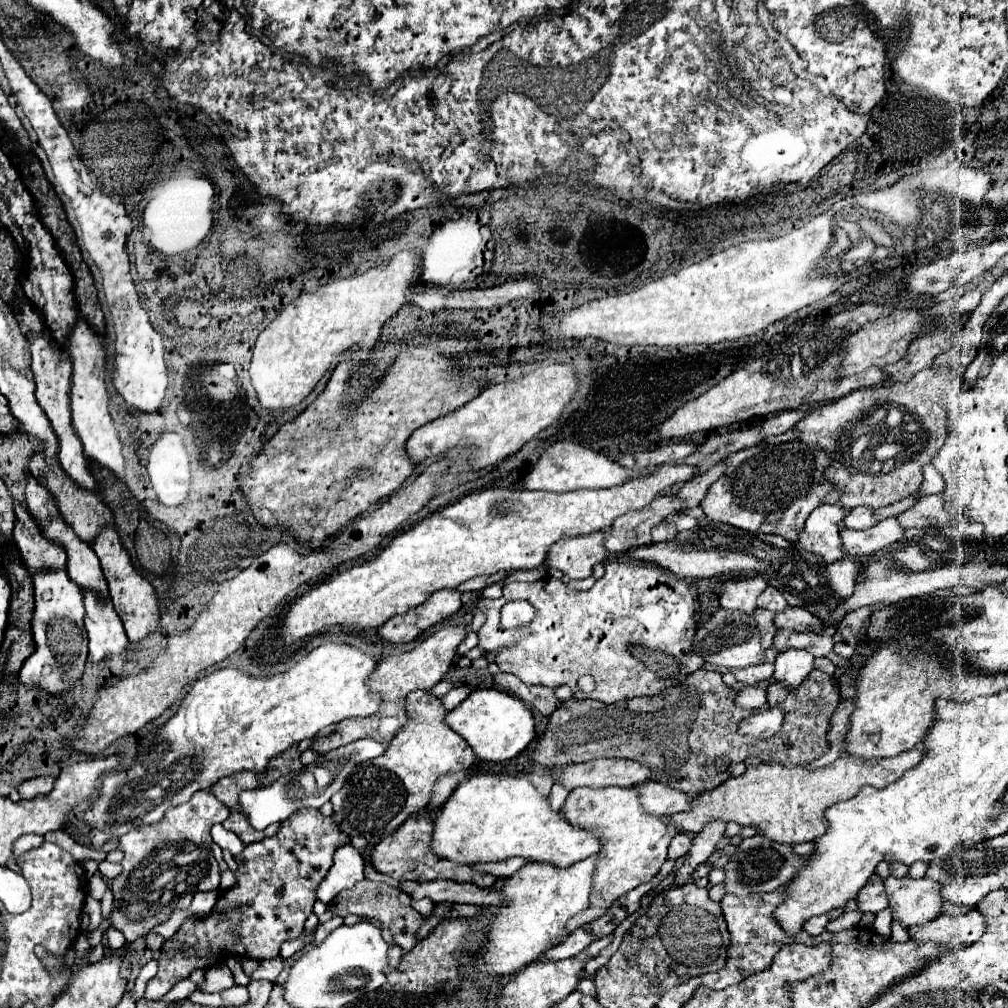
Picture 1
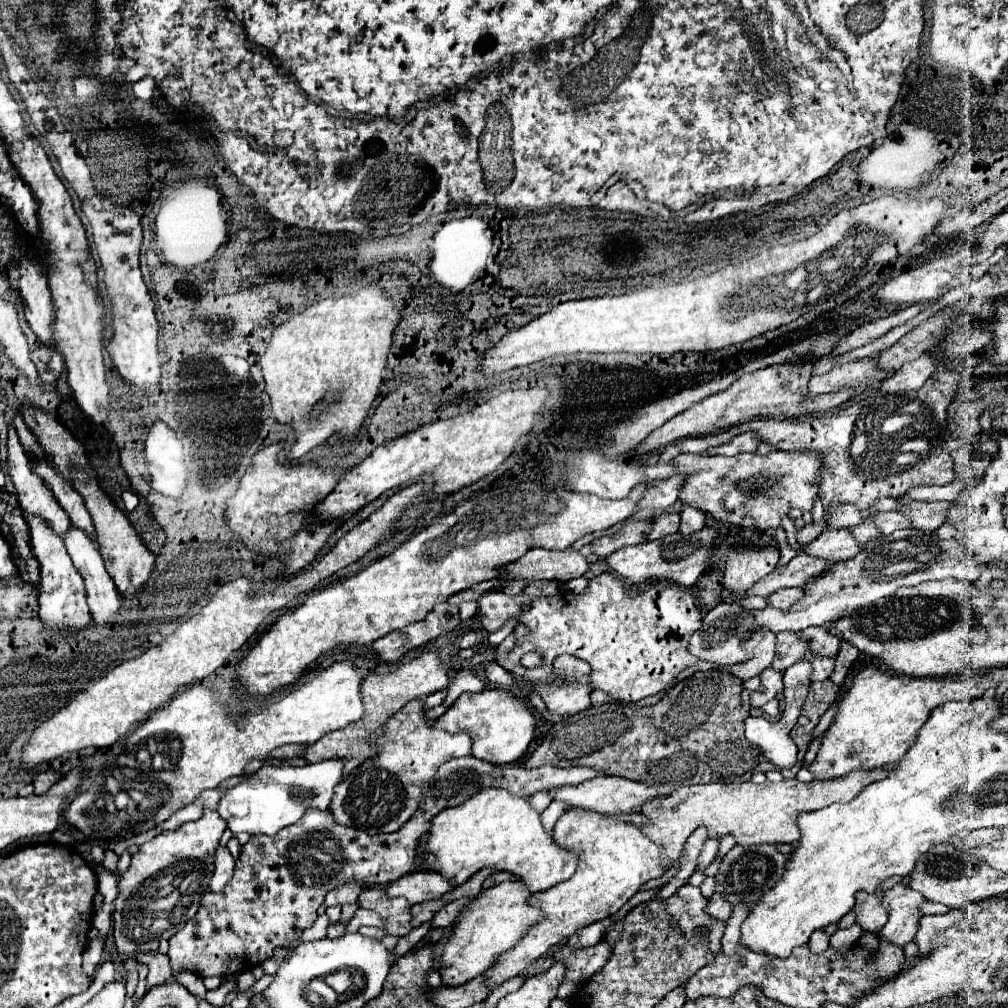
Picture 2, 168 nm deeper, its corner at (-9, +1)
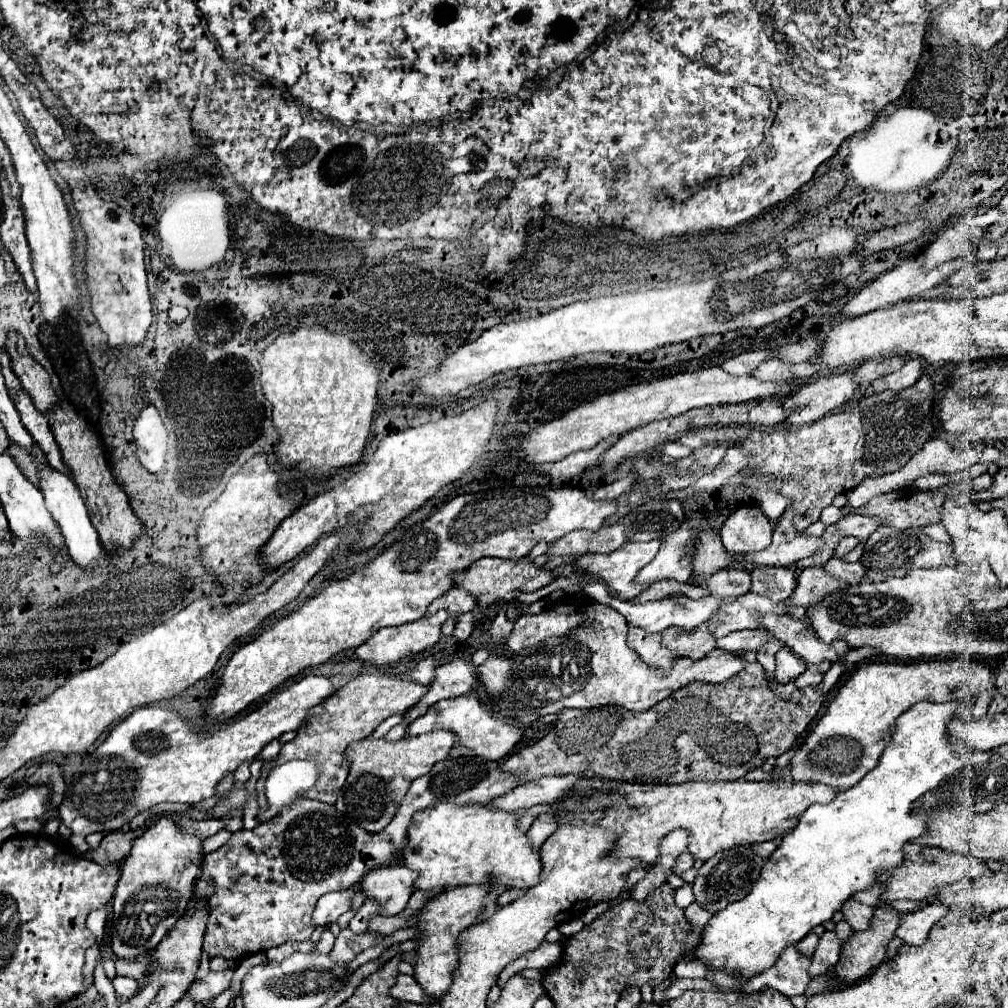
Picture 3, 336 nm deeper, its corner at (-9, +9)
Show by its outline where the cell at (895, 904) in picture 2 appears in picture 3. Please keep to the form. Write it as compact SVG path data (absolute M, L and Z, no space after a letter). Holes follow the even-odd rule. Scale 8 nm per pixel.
M881 902L879 908L875 908L875 916L873 916L871 928L869 930L861 930L861 932L853 932L849 942L843 944L841 960L835 964L837 976L841 980L845 980L845 982L855 982L859 978L865 978L873 968L877 968L887 958L889 942L893 940L895 930L897 930L899 924L901 924L901 912L897 912L889 902Z

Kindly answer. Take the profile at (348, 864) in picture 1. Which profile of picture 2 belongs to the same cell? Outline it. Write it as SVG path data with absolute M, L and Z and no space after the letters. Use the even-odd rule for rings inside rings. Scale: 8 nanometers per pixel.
M349 882L325 896L327 906L343 906L343 904L357 904L357 896L361 894L361 884L359 882Z

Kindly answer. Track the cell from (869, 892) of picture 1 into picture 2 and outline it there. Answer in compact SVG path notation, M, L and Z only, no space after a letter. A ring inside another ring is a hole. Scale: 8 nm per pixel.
M857 892L853 912L855 912L855 924L859 924L865 932L879 932L885 926L887 912L875 894Z

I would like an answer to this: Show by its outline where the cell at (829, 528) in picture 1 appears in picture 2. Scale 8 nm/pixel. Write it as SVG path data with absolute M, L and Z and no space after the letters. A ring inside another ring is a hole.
M797 554L789 564L779 566L773 570L773 574L761 578L753 590L749 590L749 596L769 596L779 588L791 588L791 586L805 586L811 576L819 576L827 572L831 562L809 558L807 554Z

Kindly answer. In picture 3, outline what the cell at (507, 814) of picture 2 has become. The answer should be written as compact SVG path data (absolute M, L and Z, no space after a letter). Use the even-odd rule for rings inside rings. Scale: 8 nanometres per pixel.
M439 802L439 804L435 804L433 808L425 808L425 810L417 812L417 814L413 816L411 826L409 826L409 844L407 844L407 848L403 850L403 862L405 862L405 866L409 866L411 870L419 872L419 878L417 878L417 882L415 882L415 890L431 890L431 888L463 886L463 884L487 884L487 886L489 886L489 910L495 910L495 900L497 900L497 896L499 896L503 890L507 890L507 888L523 888L523 890L527 890L527 888L539 884L539 880L541 880L541 856L539 856L537 850L533 850L533 846L531 846L527 834L517 826L517 816L515 816L513 812L509 812L509 810L499 810L499 808L493 810L493 808L489 808L487 804L475 804L475 802L465 804L465 806L459 806L459 804L453 804L453 802ZM491 874L495 876L495 882L499 884L497 890L491 888L491 884L487 882Z

